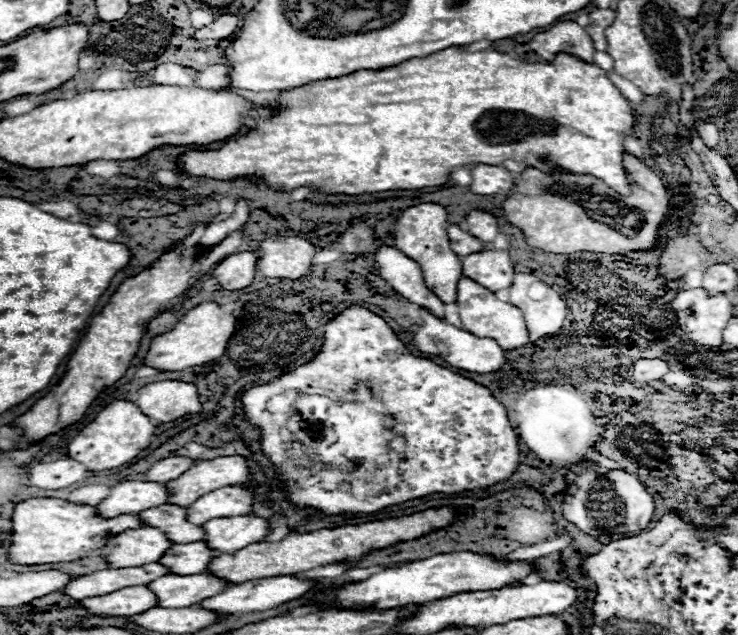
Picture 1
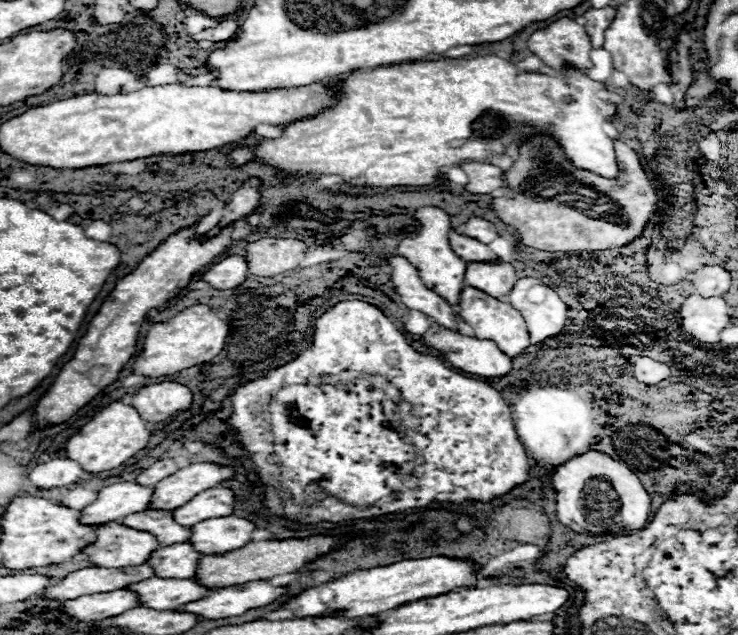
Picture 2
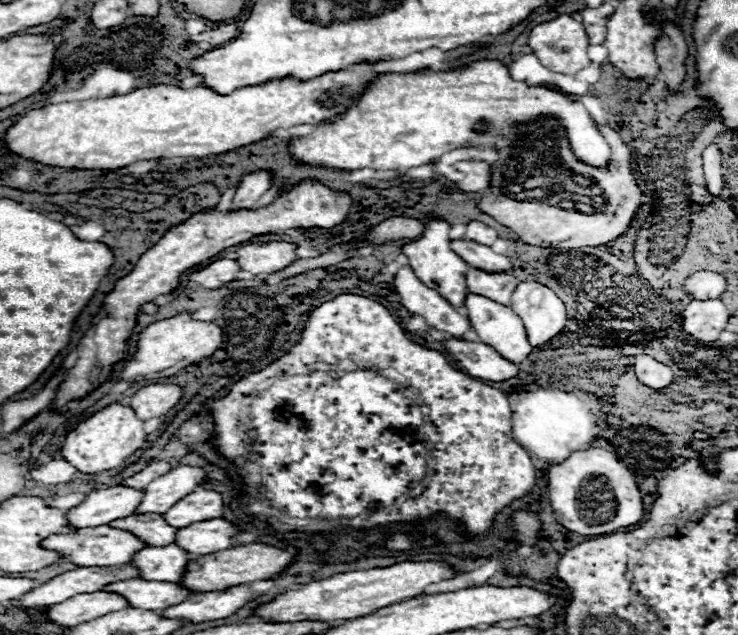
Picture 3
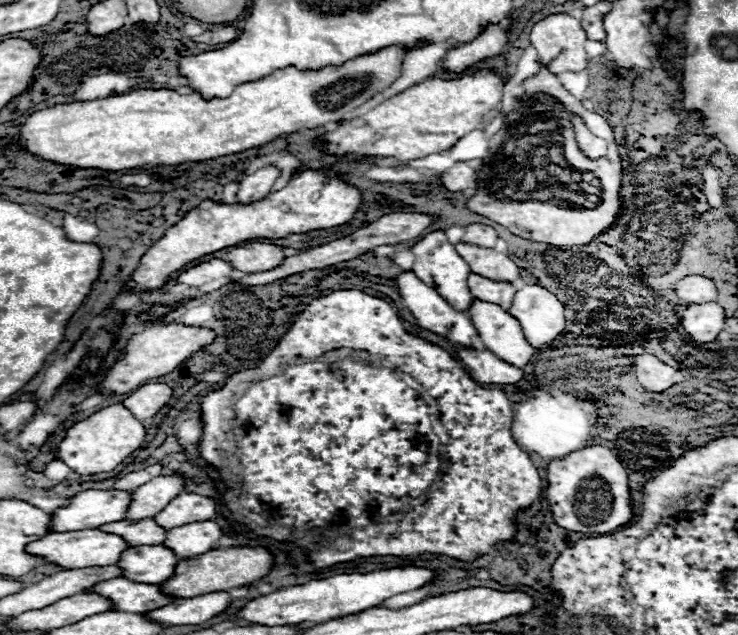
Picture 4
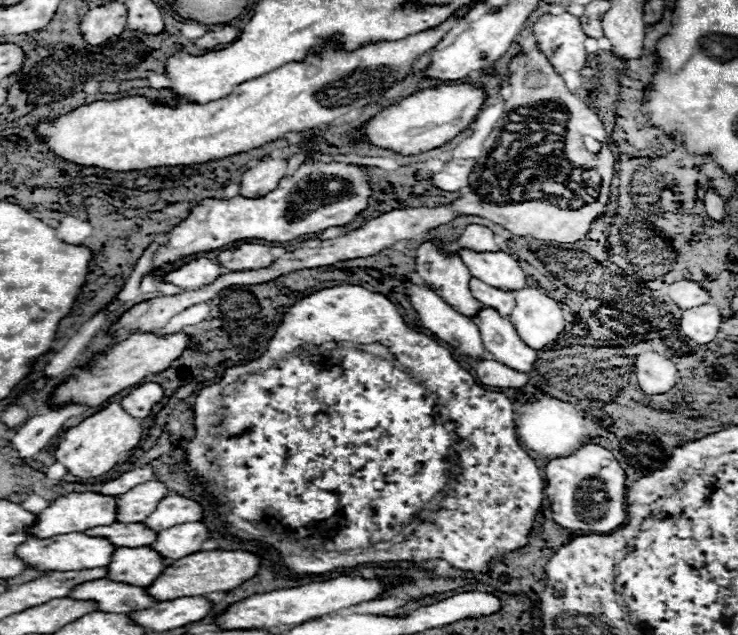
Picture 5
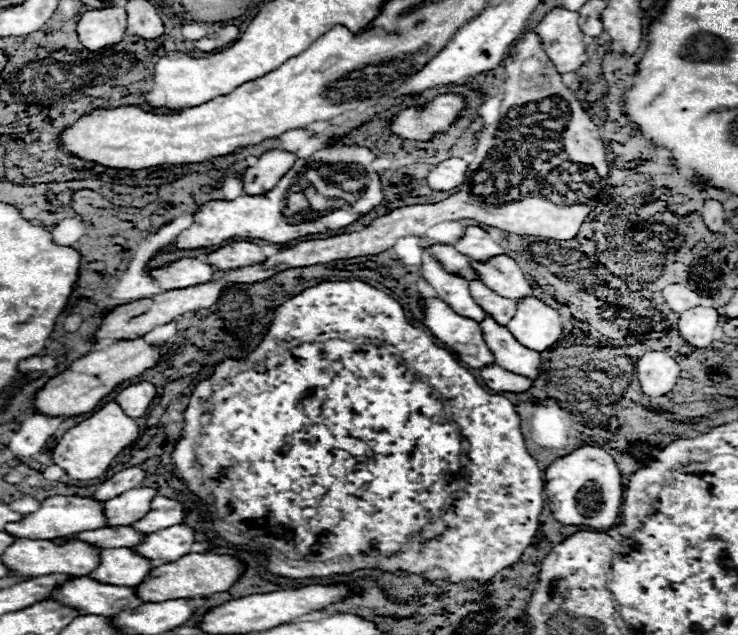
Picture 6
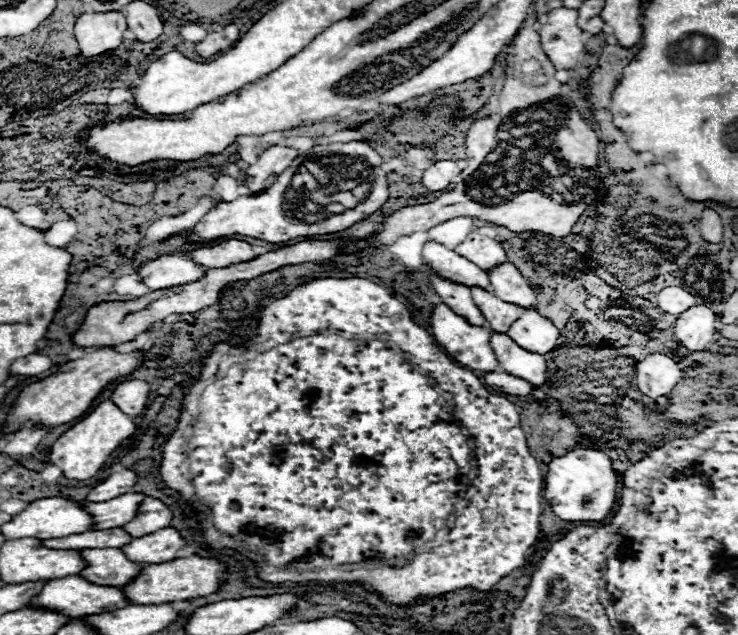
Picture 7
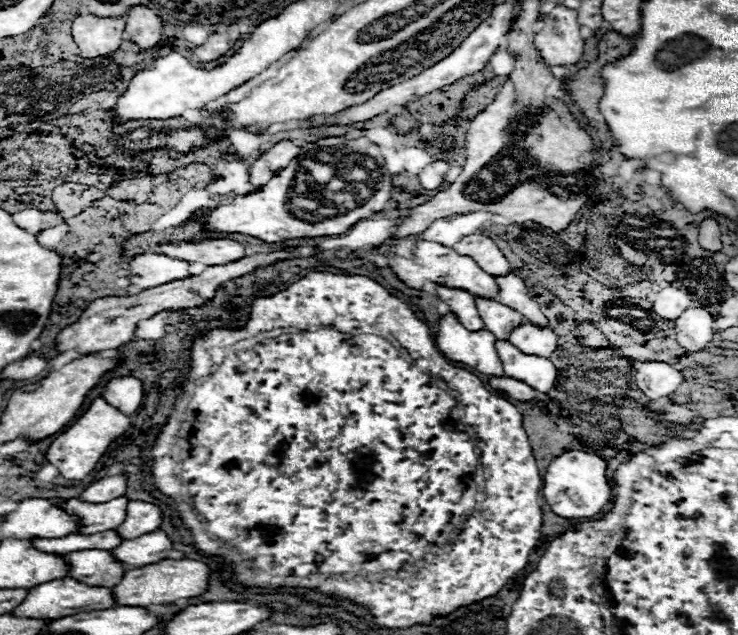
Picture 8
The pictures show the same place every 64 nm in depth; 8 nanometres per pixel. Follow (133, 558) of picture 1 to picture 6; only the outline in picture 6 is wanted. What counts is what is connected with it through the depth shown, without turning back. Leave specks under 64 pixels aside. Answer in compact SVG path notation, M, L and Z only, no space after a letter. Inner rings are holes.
M20 538L16 540L6 552L4 552L4 564L14 568L16 576L46 576L46 574L76 574L86 576L96 568L100 562L100 546L86 544L80 540L70 540L62 546L58 546L54 540L32 540L32 538Z

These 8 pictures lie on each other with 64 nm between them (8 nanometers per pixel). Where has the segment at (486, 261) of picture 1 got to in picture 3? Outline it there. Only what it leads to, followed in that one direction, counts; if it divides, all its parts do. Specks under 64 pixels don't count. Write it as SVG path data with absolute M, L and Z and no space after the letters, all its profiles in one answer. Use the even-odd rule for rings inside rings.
M470 268L466 276L468 290L490 300L496 300L504 306L510 306L510 296L518 284L512 272L484 272L478 268Z

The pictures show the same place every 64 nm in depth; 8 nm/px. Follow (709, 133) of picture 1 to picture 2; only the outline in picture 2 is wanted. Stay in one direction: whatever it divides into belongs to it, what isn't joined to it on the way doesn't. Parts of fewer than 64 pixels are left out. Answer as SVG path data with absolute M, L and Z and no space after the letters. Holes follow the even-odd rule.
M710 132L710 134L700 142L700 148L704 150L704 154L706 154L710 160L718 160L718 158L720 158L720 142L718 142L716 132Z

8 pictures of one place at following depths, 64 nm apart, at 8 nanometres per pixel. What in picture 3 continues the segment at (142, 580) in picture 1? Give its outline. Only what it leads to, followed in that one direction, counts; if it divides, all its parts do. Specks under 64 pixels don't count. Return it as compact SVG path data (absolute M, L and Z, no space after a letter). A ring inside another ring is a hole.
M134 566L76 568L76 570L64 572L56 578L40 584L38 588L28 592L14 604L18 604L20 608L38 608L38 606L60 604L76 594L100 592L100 590L104 590L104 586L108 586L112 582L130 580L130 578L138 578L138 576L140 576L140 570Z

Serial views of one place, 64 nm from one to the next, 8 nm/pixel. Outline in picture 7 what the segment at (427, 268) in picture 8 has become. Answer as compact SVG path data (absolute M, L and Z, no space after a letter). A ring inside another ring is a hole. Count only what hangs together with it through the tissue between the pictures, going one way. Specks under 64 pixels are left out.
M426 242L422 256L426 260L426 266L430 266L442 278L448 278L448 280L454 280L460 284L468 284L468 286L480 286L486 290L490 286L490 280L484 270L480 270L468 258L456 254L454 250L448 250L442 244Z

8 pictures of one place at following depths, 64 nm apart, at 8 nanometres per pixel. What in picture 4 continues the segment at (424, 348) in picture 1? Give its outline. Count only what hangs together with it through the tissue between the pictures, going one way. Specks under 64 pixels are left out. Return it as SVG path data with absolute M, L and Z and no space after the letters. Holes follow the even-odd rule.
M460 348L456 350L456 354L468 366L470 376L484 384L514 384L524 376L520 368L500 360L490 350Z

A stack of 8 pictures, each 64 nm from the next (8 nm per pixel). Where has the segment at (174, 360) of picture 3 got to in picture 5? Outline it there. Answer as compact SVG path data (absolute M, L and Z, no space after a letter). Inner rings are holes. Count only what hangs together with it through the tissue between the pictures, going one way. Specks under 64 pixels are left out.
M140 332L132 334L128 340L122 340L120 344L112 346L106 354L94 356L92 364L84 370L76 370L68 382L64 382L54 394L52 402L54 404L90 404L98 406L106 402L106 398L130 390L138 386L148 374L158 374L164 372L172 366L174 360L182 356L182 352L188 348L190 338L184 332L172 334L168 338L160 338L154 332Z

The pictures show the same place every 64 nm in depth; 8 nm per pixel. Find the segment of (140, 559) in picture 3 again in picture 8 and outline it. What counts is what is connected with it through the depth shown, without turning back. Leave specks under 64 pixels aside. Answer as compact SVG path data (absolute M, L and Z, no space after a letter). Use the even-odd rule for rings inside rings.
M80 550L66 554L66 558L72 562L68 576L88 586L114 588L128 572L128 568L112 556L112 550Z

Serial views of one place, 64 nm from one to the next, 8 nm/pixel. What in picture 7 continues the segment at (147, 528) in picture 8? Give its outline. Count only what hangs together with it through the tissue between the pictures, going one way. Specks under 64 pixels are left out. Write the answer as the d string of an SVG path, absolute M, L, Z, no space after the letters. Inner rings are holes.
M146 498L138 516L134 520L130 520L128 524L124 524L124 530L128 534L132 534L134 538L138 538L138 536L144 536L144 534L170 526L172 520L174 520L174 512L170 506L166 506L158 498Z

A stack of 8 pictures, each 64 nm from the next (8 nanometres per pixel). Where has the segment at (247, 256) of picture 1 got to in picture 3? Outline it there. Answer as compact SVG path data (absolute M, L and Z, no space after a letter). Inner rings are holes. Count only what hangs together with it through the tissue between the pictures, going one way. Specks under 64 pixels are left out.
M220 258L216 262L212 262L210 266L206 266L204 270L198 270L194 274L188 276L190 282L198 282L204 288L216 290L216 288L224 288L230 282L236 280L236 274L240 272L240 266L236 260L232 258Z

